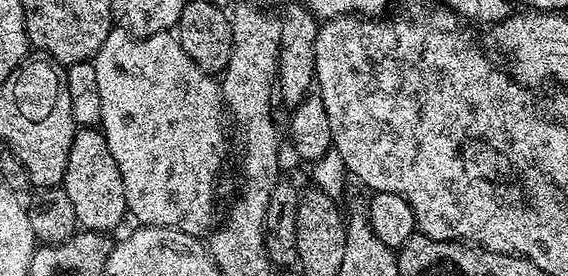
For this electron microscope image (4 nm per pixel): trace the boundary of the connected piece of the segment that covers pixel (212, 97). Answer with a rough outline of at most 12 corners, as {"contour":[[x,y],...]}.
{"contour":[[113,30],[99,127],[129,213],[199,237],[222,88],[175,35]]}

